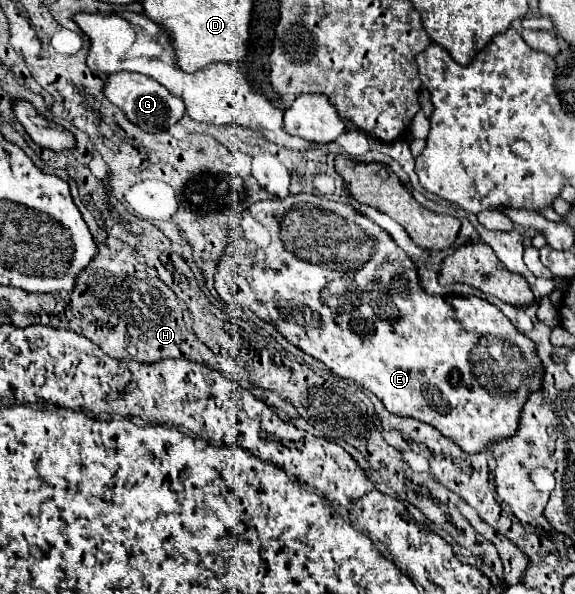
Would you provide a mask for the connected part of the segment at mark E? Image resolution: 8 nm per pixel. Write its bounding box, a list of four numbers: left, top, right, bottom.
[215,194,541,454]

